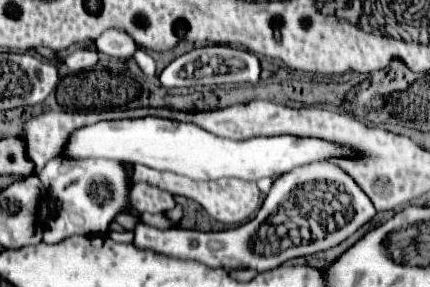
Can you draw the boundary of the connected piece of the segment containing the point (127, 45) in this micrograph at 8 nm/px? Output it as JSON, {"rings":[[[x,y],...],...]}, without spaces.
{"rings":[[[121,29],[103,31],[99,35],[99,39],[95,41],[95,45],[101,53],[111,55],[111,57],[119,57],[119,59],[129,59],[137,51],[135,39],[127,31],[121,31]]]}

